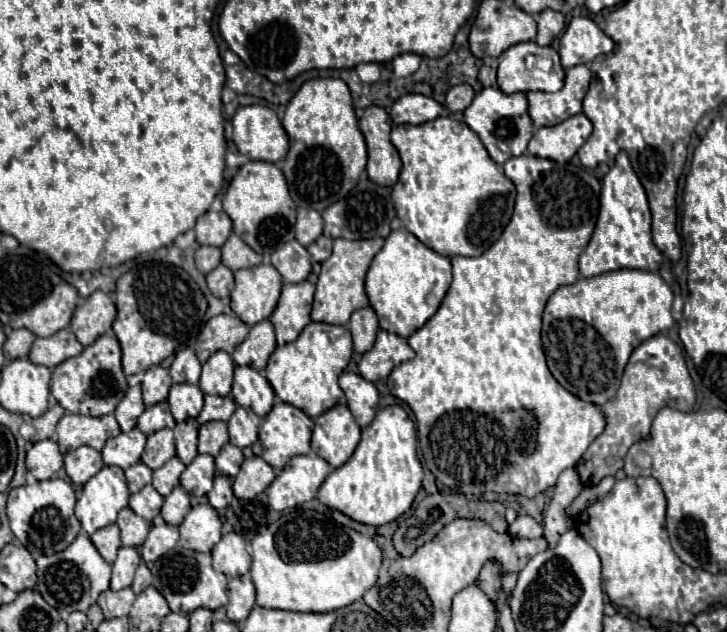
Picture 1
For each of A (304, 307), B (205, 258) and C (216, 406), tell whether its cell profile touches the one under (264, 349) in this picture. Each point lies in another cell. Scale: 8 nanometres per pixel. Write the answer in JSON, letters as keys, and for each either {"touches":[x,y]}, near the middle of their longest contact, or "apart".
{"A":{"touches":[274,331]},"B":"apart","C":"apart"}

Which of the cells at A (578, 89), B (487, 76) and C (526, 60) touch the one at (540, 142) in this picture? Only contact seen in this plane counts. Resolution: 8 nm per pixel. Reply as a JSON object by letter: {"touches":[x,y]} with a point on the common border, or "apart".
{"A":{"touches":[559,122]},"B":"apart","C":"apart"}

